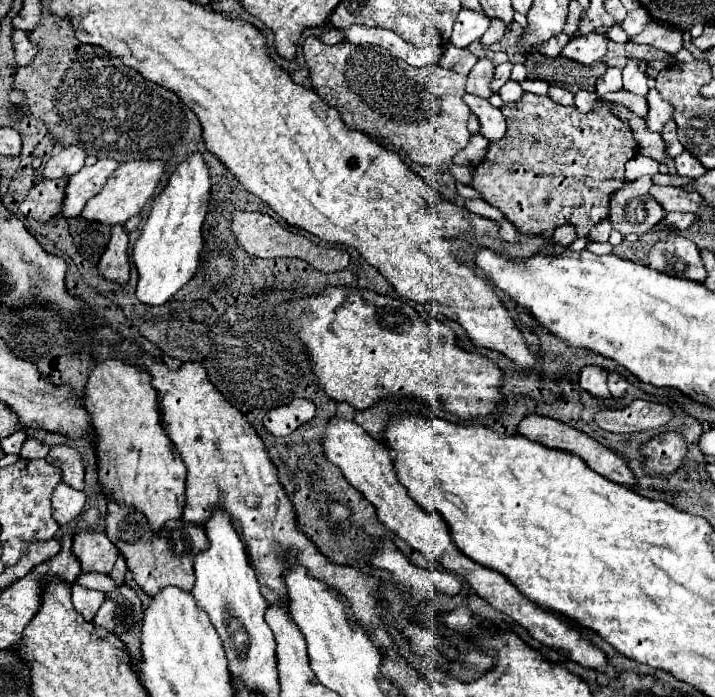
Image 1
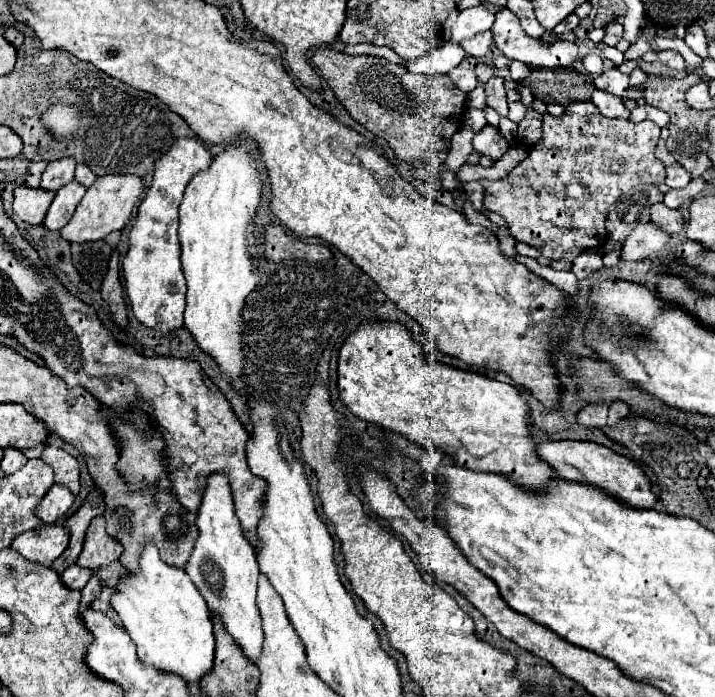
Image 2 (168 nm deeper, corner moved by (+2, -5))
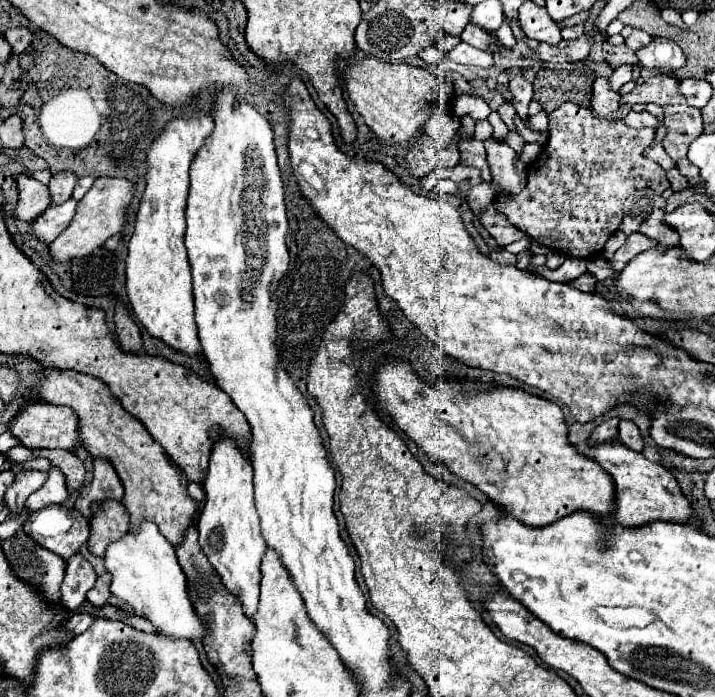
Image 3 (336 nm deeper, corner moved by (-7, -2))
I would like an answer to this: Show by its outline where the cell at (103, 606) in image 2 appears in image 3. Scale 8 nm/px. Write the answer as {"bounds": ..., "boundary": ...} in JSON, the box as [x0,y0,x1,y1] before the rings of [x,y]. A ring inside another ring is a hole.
{"bounds":[87,574,111,606],"boundary":[[[109,574],[99,576],[99,578],[97,578],[97,584],[93,586],[93,590],[89,590],[87,600],[89,600],[93,606],[103,606],[103,604],[107,604],[107,598],[111,596],[109,588],[111,588],[111,576],[109,576]]]}

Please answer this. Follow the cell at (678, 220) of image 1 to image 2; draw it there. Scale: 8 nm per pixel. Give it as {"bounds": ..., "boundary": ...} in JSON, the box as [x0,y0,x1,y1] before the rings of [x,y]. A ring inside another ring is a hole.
{"bounds":[620,223,670,261],"boundary":[[[652,223],[638,225],[624,241],[624,247],[620,251],[620,261],[640,261],[640,259],[652,257],[656,251],[666,247],[668,241],[670,241],[670,235],[660,231]]]}

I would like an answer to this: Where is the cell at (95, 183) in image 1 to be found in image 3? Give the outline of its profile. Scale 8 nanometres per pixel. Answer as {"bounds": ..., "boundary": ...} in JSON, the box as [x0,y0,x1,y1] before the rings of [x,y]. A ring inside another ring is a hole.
{"bounds":[31,198,77,242],"boundary":[[[69,198],[59,206],[51,206],[49,210],[45,210],[45,214],[41,214],[41,218],[37,218],[31,224],[31,230],[35,232],[37,238],[41,238],[43,242],[53,242],[73,220],[75,210],[77,210],[77,200]]]}

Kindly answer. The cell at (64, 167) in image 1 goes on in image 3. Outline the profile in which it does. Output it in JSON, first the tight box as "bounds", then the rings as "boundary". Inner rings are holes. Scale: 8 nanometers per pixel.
{"bounds":[49,170,77,204],"boundary":[[[61,170],[61,172],[53,174],[51,176],[51,182],[49,182],[53,204],[61,204],[67,198],[71,198],[73,188],[75,188],[75,182],[77,182],[77,174],[71,172],[71,170]]]}

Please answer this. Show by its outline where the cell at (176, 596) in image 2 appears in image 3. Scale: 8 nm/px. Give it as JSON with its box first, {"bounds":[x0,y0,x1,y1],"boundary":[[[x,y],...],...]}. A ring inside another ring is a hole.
{"bounds":[105,522,209,644],"boundary":[[[145,522],[137,532],[129,532],[125,538],[113,542],[105,552],[105,566],[113,576],[111,594],[127,602],[137,616],[149,620],[155,626],[155,634],[171,640],[189,640],[193,644],[209,636],[209,628],[189,600],[187,578],[177,562],[175,548],[155,524]]]}

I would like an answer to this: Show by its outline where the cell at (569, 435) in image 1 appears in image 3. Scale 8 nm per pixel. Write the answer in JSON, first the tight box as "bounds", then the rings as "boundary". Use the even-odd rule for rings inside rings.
{"bounds":[587,442,693,526],"boundary":[[[621,442],[599,444],[587,450],[587,456],[595,460],[615,484],[615,504],[613,504],[613,518],[623,526],[641,526],[655,520],[665,522],[689,522],[693,512],[683,496],[677,480],[669,470],[661,464],[647,460],[641,452],[635,452]]]}

